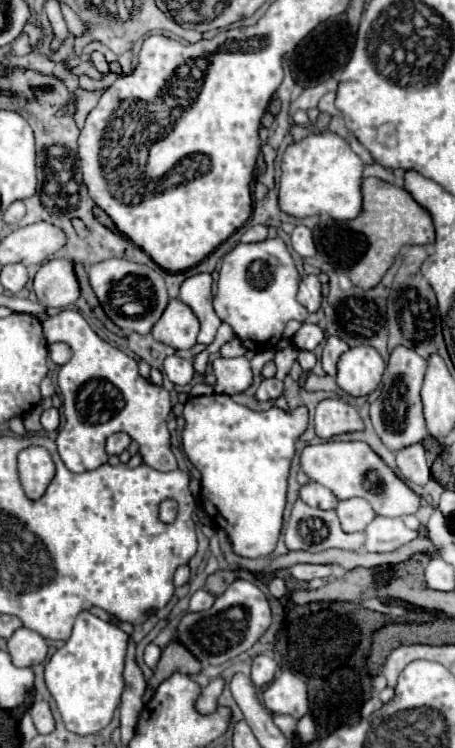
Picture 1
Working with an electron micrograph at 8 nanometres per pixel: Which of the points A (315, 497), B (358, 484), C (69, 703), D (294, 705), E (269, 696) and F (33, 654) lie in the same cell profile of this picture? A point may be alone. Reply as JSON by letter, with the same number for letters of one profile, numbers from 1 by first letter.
{"A":1,"B":2,"C":3,"D":4,"E":4,"F":5}

